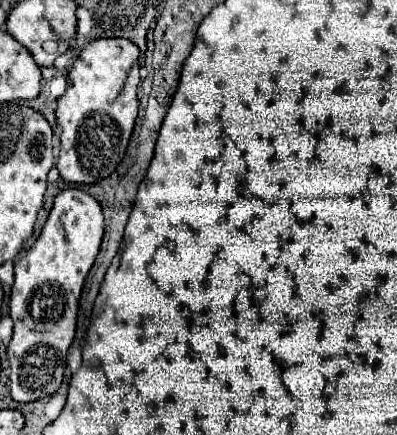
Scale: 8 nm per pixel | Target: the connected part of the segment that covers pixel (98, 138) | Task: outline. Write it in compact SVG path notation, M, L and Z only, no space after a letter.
M98 38L86 44L68 70L66 92L58 98L56 106L56 120L62 128L60 134L60 154L56 160L56 168L60 170L60 176L68 184L92 184L106 176L110 176L116 166L122 162L130 134L134 130L134 122L138 116L138 82L140 82L140 50L134 42L126 38Z

